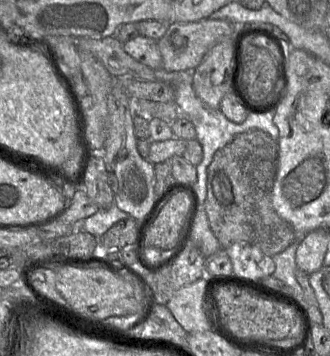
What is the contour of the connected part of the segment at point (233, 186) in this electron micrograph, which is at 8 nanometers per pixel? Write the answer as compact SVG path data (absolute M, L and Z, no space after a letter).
M251 129L236 135L231 142L214 154L207 169L207 197L204 207L210 227L222 248L226 249L234 243L248 243L259 248L267 256L273 257L296 240L294 229L278 215L272 204L272 190L279 160L278 142L269 133L260 129Z

